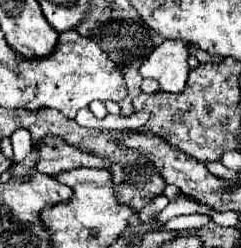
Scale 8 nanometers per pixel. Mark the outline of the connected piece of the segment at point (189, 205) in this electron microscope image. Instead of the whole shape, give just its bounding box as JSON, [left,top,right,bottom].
[158,196,210,222]

